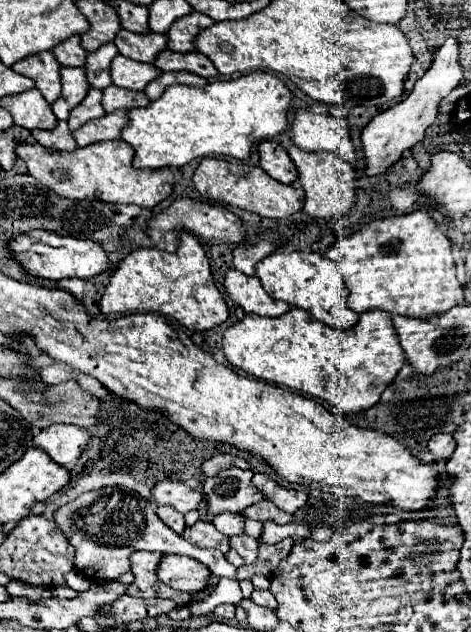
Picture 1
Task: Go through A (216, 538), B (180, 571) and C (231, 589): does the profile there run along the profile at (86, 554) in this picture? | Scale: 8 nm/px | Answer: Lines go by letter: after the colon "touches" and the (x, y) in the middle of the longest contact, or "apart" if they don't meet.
A: touches (202, 546)
B: touches (192, 558)
C: touches (227, 577)

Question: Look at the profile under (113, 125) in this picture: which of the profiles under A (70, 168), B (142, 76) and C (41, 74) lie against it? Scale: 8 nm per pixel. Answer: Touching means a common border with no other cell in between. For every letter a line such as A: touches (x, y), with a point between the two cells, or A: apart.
A: touches (99, 142)
B: apart
C: apart

